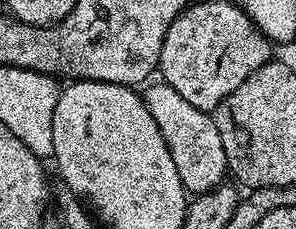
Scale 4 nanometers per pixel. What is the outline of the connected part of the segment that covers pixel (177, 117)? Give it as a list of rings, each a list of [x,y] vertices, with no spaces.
[[[156,83],[144,89],[143,99],[151,118],[155,118],[155,126],[159,126],[159,134],[163,134],[163,142],[167,142],[167,150],[171,150],[171,159],[175,161],[175,170],[179,170],[186,193],[210,192],[227,176],[223,138],[219,138],[216,119],[191,106],[170,84]]]

